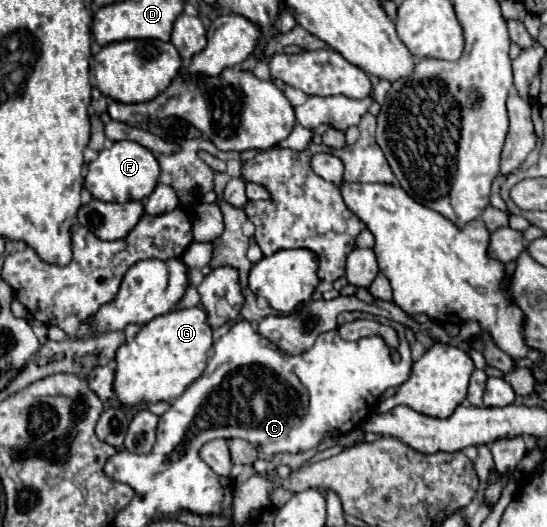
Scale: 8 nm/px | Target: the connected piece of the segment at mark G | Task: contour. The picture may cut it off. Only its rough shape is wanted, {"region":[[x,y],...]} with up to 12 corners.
{"region":[[202,306],[152,318],[116,352],[124,406],[178,398],[202,376]]}

